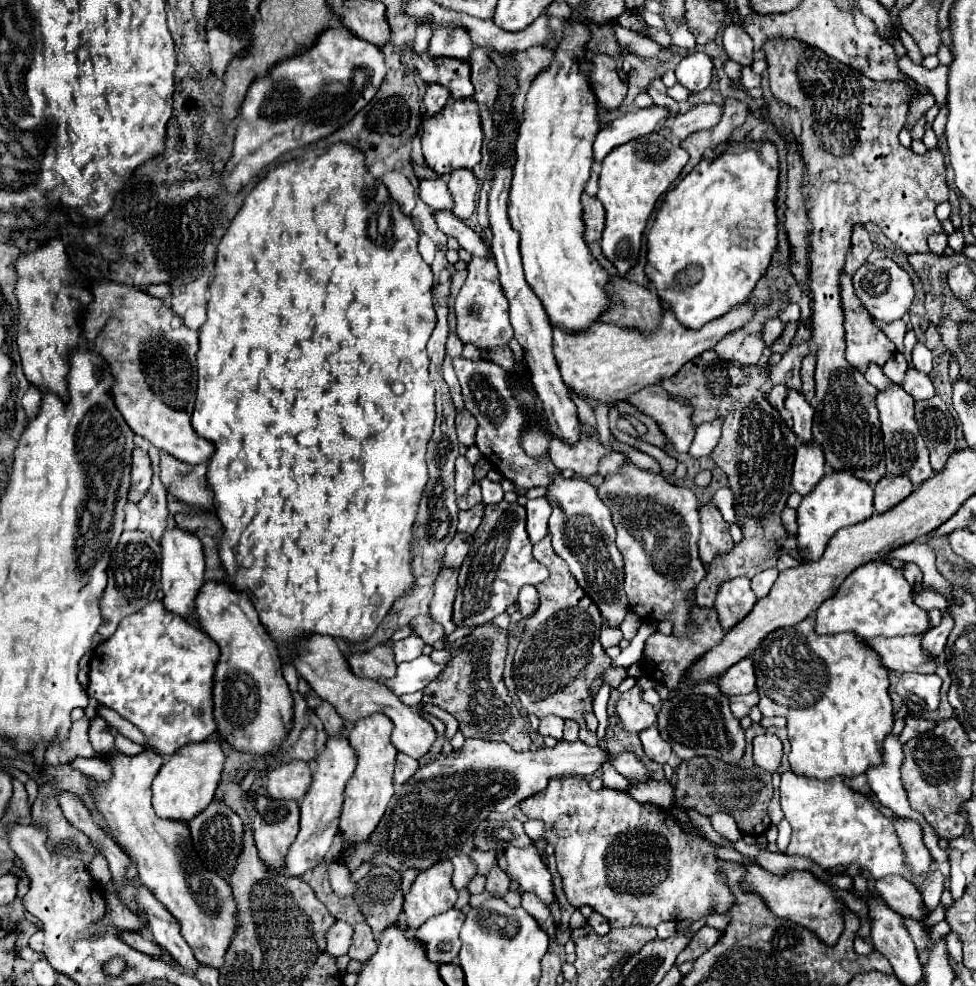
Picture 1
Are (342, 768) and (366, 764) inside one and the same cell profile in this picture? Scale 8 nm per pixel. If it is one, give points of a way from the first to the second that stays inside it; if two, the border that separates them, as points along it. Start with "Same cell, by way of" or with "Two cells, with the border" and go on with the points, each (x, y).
Two cells, with the border (339, 832), (339, 817), (341, 816), (345, 785), (353, 776), (357, 762), (357, 756), (351, 745), (349, 745), (346, 733)

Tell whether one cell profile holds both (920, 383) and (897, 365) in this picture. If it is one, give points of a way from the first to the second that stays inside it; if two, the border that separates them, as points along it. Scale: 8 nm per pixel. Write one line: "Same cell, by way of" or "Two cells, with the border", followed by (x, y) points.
Two cells, with the border (902, 385), (903, 379), (905, 379), (905, 371), (907, 371), (907, 367), (909, 367)

